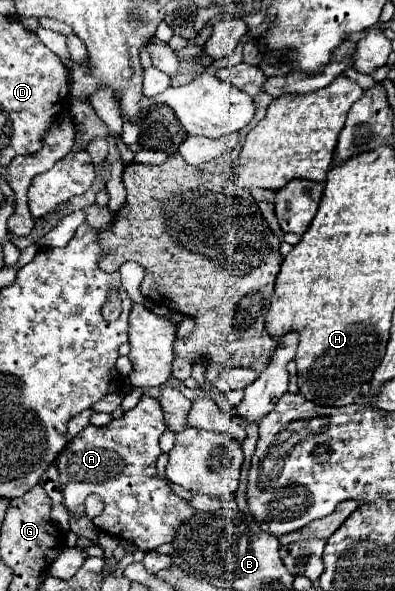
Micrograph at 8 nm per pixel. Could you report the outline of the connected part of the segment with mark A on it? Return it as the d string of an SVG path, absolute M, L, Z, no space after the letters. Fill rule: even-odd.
M144 394L132 410L124 412L108 426L94 428L88 424L78 432L56 460L60 474L58 482L68 514L82 518L86 514L86 496L98 494L104 502L104 510L94 518L94 526L102 532L120 540L130 540L142 552L170 542L176 534L176 526L196 514L196 510L176 496L156 472L156 460L162 454L158 440L164 430L160 404L156 398Z

